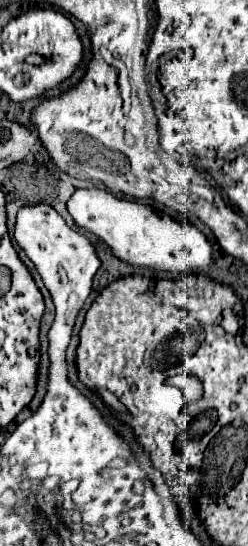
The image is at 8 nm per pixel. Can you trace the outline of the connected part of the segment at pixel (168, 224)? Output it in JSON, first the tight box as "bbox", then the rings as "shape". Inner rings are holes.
{"bbox":[68,189,214,275],"shape":[[[78,189],[68,199],[68,213],[76,227],[98,235],[120,261],[134,267],[188,275],[208,271],[214,263],[208,239],[194,225],[182,225],[168,215],[158,215],[148,205],[116,199],[104,189]]]}

